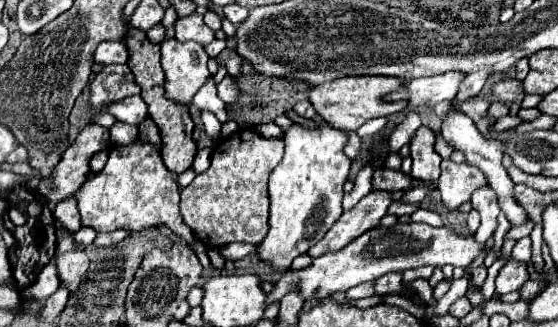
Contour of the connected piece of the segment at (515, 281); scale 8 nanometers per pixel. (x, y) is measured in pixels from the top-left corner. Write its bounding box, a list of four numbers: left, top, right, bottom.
[496,261,528,295]

